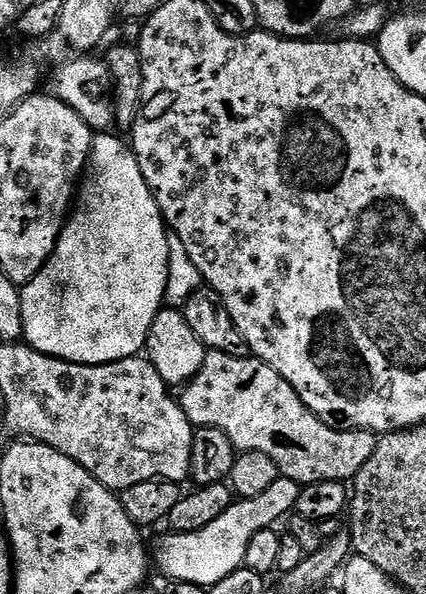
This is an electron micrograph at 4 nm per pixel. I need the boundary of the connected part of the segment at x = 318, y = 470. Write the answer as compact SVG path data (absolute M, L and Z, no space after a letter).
M207 352L204 367L200 367L193 381L181 393L180 404L191 425L223 429L235 438L242 437L246 444L243 446L268 454L278 465L279 474L290 477L301 487L320 481L353 482L354 476L364 467L364 463L368 463L368 459L372 459L372 451L376 451L378 446L377 433L363 429L333 429L325 425L274 368L253 355L233 357L230 353Z

